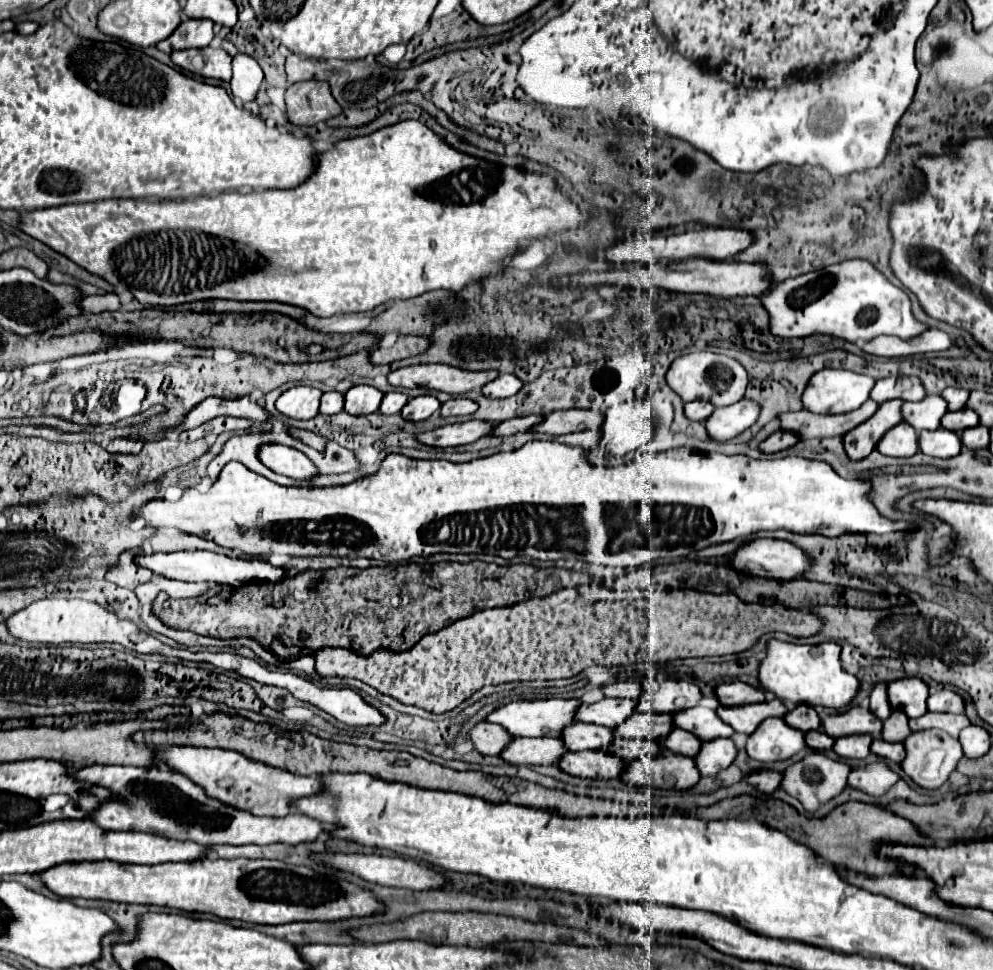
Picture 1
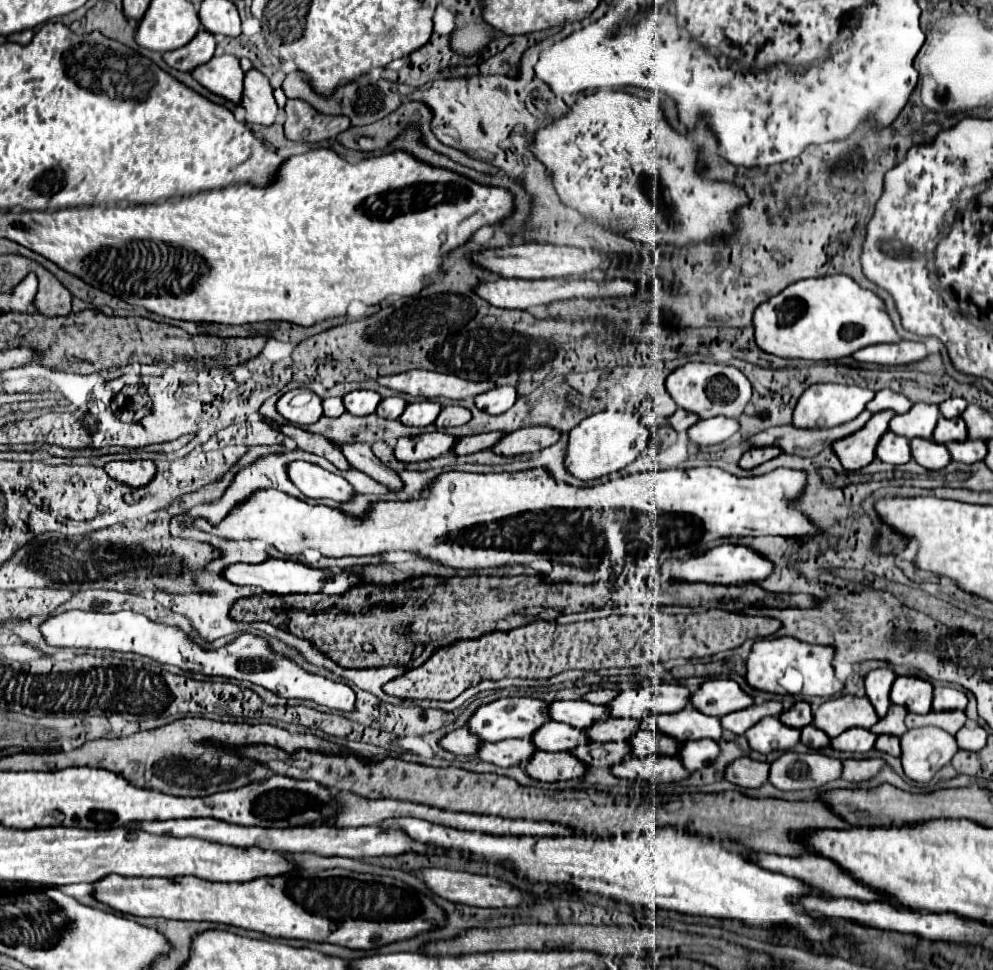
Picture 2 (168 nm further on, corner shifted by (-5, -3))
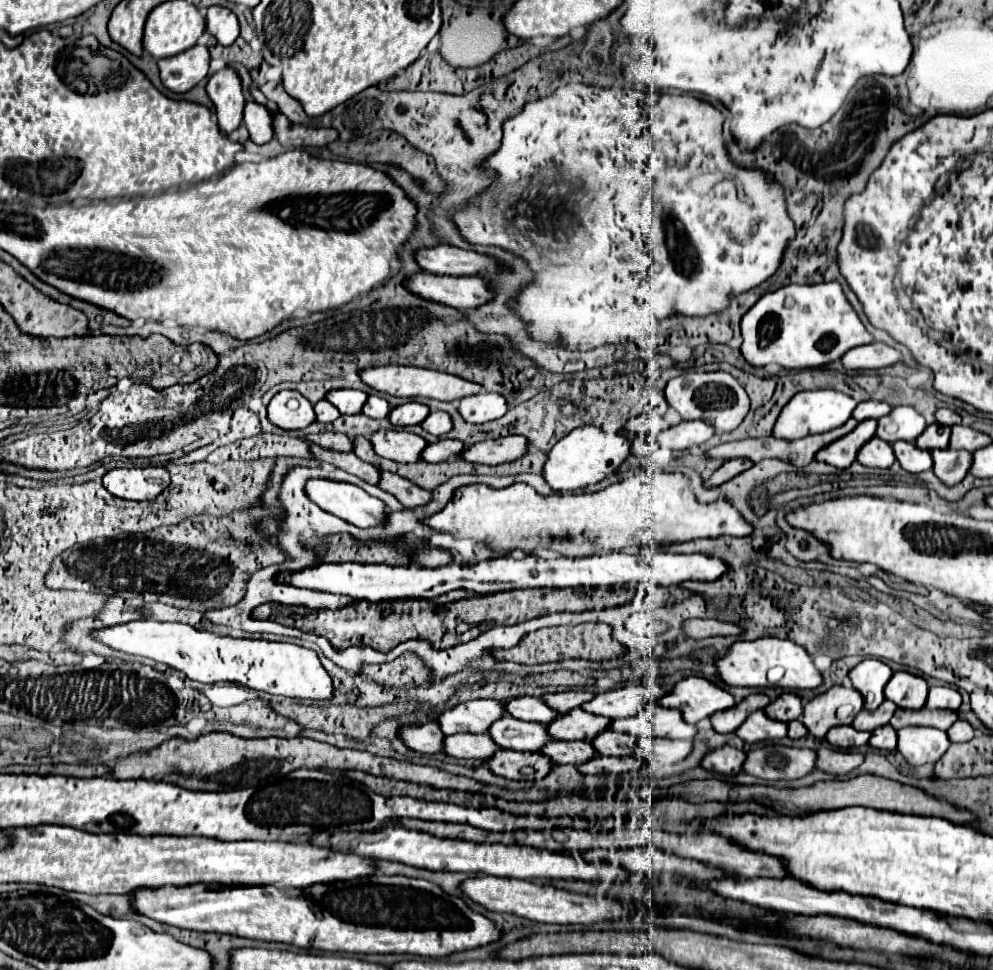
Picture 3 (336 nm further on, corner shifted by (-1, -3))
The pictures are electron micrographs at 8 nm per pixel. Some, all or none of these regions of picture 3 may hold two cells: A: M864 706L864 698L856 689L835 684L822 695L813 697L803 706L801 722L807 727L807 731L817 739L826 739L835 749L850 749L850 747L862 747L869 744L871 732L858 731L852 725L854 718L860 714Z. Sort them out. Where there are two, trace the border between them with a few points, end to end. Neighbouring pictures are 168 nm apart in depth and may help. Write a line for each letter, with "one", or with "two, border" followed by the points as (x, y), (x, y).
A: two, border (851, 725), (836, 725), (825, 737)

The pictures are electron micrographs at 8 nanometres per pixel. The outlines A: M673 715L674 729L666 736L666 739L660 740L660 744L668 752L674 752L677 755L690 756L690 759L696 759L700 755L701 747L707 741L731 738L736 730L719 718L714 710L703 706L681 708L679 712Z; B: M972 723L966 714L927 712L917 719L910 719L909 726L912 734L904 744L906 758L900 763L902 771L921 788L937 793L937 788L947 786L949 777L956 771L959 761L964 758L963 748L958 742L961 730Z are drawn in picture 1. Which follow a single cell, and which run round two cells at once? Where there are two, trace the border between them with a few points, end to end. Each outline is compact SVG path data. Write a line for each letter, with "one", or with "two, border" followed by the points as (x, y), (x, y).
A: two, border (674, 727), (684, 728), (697, 735), (704, 742)
B: two, border (912, 732), (921, 729), (937, 728), (957, 739)

